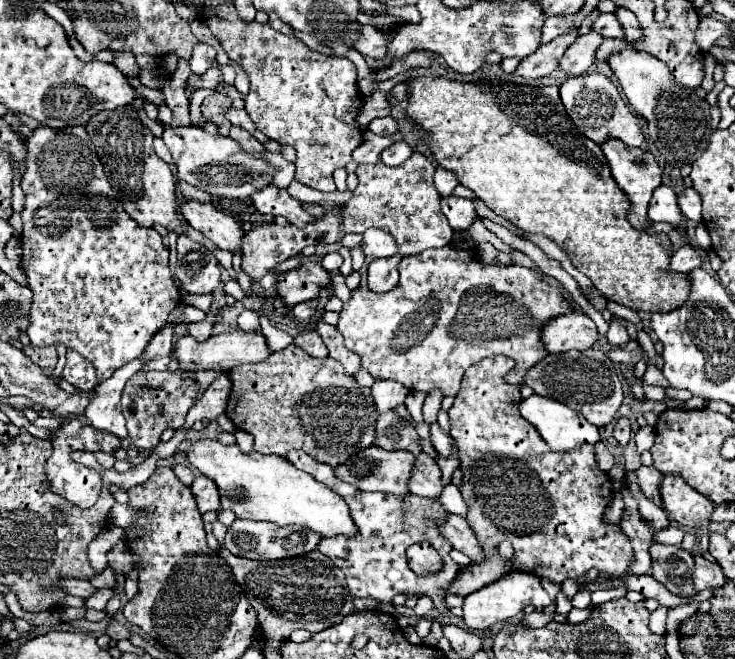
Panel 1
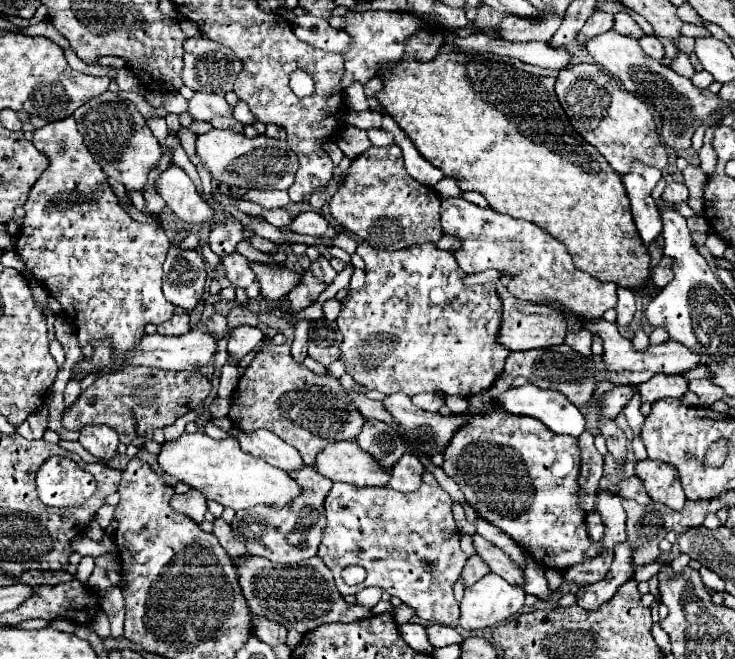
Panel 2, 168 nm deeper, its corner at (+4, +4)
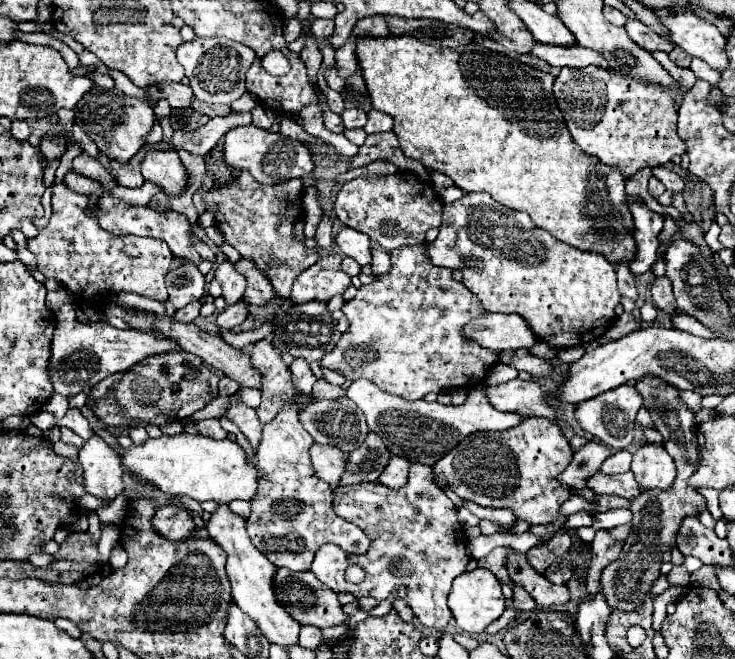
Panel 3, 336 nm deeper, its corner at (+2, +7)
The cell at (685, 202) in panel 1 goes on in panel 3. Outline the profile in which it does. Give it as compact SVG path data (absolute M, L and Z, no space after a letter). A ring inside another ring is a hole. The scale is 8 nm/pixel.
M664 166L654 168L654 176L656 176L656 178L666 186L666 190L670 190L670 192L682 192L682 190L684 190L684 180L682 180L676 172L672 172L672 170L664 168Z

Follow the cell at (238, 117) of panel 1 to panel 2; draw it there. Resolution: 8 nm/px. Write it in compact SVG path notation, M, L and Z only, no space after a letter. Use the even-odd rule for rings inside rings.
M194 93L194 97L188 101L188 113L192 119L202 119L208 121L212 115L230 115L232 109L228 107L226 99L220 95L204 95L204 93Z

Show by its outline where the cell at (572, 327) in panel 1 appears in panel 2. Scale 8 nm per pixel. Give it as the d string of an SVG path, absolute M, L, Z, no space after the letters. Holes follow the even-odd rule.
M488 269L477 274L467 275L464 281L465 285L487 284L492 283L498 285L498 292L502 305L504 305L504 317L502 317L502 325L498 331L496 341L500 345L504 345L510 351L528 351L528 349L540 349L540 347L552 347L552 345L560 345L568 333L566 329L566 319L564 315L548 305L536 305L536 303L524 303L524 301L516 301L512 299L512 295L508 289L500 282L500 273L494 269Z

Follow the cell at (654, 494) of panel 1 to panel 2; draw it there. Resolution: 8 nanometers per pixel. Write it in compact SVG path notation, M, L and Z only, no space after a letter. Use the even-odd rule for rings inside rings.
M636 477L618 481L614 493L616 493L618 497L622 497L622 499L634 499L636 503L642 503L642 505L652 503L652 499L648 499L648 493L644 491L644 485L642 485L640 479L636 479Z

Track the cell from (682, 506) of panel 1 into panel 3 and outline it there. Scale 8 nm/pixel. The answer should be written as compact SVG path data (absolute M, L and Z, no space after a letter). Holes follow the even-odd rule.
M646 444L634 452L632 472L644 490L670 490L676 480L676 466L660 444Z

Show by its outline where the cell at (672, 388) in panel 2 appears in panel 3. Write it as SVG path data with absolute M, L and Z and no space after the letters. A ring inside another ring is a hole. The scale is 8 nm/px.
M680 392L680 400L694 414L698 414L702 410L702 396L698 396L696 392Z

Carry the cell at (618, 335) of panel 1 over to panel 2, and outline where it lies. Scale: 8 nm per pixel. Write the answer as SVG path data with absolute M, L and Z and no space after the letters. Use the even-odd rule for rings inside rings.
M624 287L618 289L618 305L616 305L616 311L618 311L616 323L620 327L622 325L628 325L632 321L634 311L636 311L636 299L634 299L634 293L630 289L624 289Z

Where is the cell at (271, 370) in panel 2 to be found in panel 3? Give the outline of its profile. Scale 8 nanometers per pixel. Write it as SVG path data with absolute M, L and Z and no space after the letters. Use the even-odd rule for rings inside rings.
M268 340L256 342L250 356L254 368L262 374L262 404L256 408L256 414L262 424L268 424L278 414L278 408L296 396L290 368Z

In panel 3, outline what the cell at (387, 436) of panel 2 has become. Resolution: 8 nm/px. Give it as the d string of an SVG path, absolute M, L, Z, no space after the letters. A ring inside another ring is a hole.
M370 432L362 446L350 452L348 470L342 476L342 486L350 486L356 482L376 482L390 462L392 454L376 432Z

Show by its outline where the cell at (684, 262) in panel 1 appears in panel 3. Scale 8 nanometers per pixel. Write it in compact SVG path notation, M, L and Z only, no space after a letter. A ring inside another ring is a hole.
M660 276L652 284L652 298L658 308L662 308L668 314L674 314L674 296L672 296L672 284L666 276Z

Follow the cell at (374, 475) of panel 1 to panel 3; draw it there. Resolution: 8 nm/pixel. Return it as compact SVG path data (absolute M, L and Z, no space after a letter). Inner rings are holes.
M312 444L310 456L312 456L312 466L316 470L316 476L320 480L328 482L332 488L338 488L340 478L346 472L348 454L342 452L340 448L334 448L334 446Z

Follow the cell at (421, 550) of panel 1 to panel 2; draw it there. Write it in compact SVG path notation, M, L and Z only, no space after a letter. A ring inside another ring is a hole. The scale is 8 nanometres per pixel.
M480 555L471 556L467 559L461 573L464 588L472 586L478 579L482 579L488 573L490 573L488 563L484 563L484 559L480 559Z

